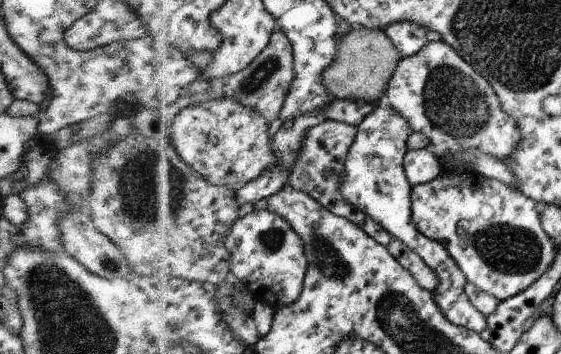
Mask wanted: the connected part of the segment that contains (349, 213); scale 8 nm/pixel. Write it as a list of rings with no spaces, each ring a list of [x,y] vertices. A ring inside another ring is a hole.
[[[328,120],[308,132],[304,147],[299,153],[295,168],[288,185],[294,189],[312,194],[322,205],[339,216],[345,217],[358,225],[361,225],[374,239],[385,246],[390,245],[395,238],[381,223],[378,223],[371,215],[362,211],[357,205],[346,199],[344,192],[340,191],[341,182],[347,174],[347,161],[350,150],[356,143],[359,134],[359,126],[353,126],[344,122]]]

